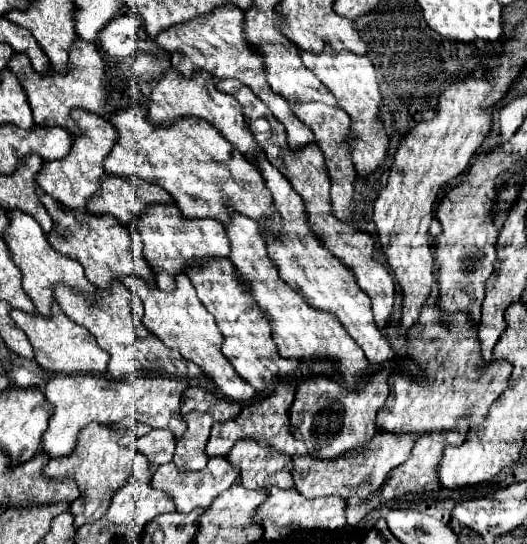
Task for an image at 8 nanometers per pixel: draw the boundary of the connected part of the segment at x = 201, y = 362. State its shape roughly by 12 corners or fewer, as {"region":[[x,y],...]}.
{"region":[[187,275],[175,293],[125,287],[145,307],[143,325],[199,365],[231,401],[251,401],[221,353],[223,335]]}

